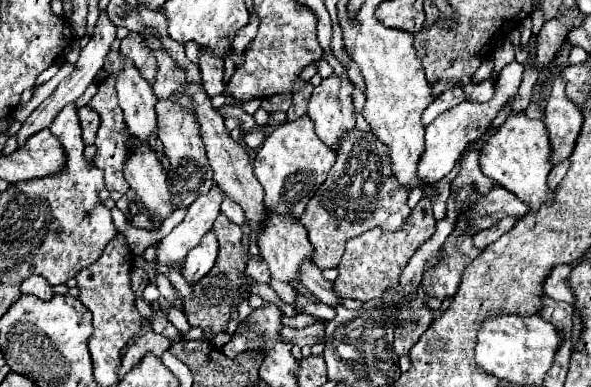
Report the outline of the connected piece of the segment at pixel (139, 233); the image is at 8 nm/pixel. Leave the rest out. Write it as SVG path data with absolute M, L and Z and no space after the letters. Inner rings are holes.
M116 206L111 209L115 227L119 232L124 234L131 252L142 259L144 259L144 250L167 236L171 230L183 220L186 213L187 209L175 209L173 214L163 221L159 229L155 231L147 231L134 227L131 222L128 222L124 213Z

